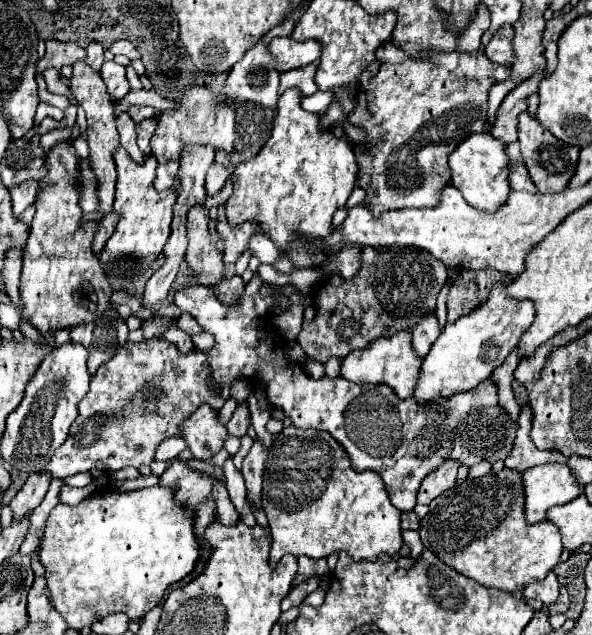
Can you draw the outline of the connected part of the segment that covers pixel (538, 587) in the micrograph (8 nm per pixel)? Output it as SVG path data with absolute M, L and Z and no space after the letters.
M550 572L544 580L538 580L534 584L528 584L522 594L524 594L524 598L538 598L538 600L542 600L548 606L548 604L554 604L556 602L558 588L560 588L560 584L558 584L554 572Z

